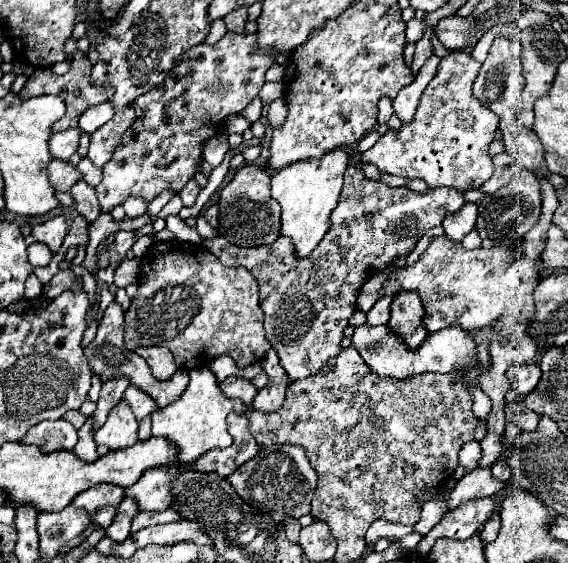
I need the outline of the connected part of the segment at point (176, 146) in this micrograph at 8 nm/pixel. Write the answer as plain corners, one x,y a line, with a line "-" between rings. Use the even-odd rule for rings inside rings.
226,32
224,38
212,46
206,46
204,42
192,46
184,52
182,60
168,72
160,86
136,98
136,118
130,130
124,132
110,162
104,164
102,182
96,186
100,212
112,212
112,208
124,204
128,198
142,198
144,202
152,202
164,190
180,192
182,186
194,178
196,168
200,166
204,142
222,130
224,120
230,114
242,112
258,96
266,70
276,64
276,52
272,48
260,52
256,40
256,34

